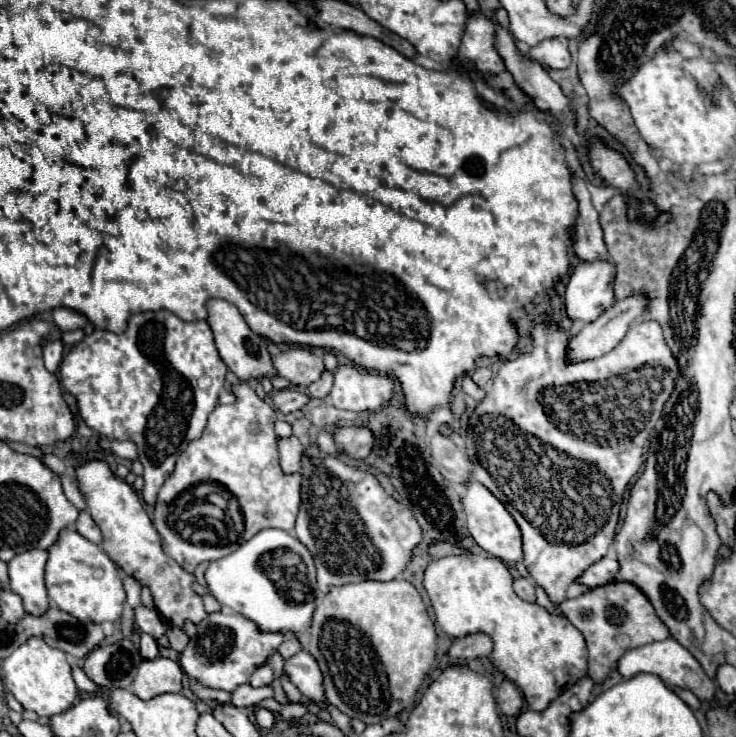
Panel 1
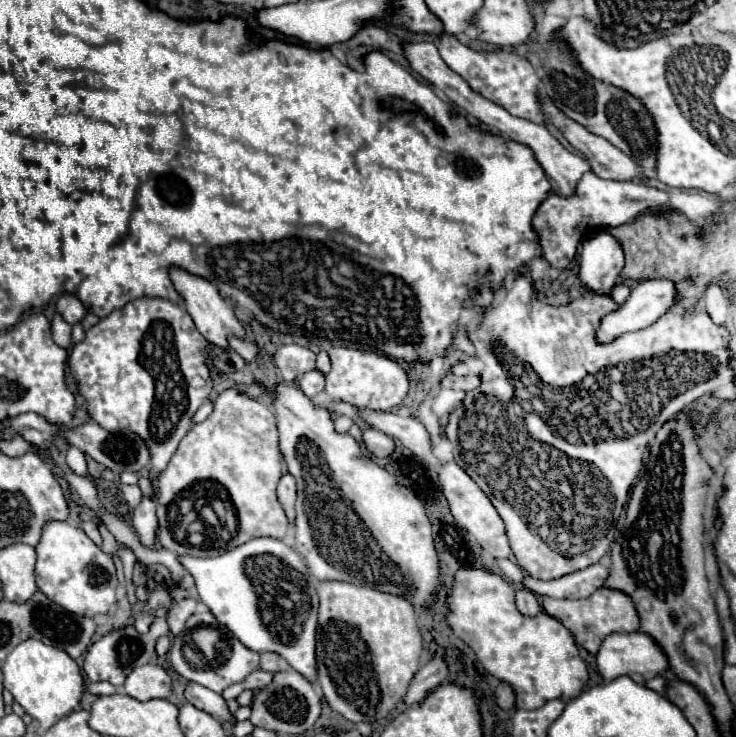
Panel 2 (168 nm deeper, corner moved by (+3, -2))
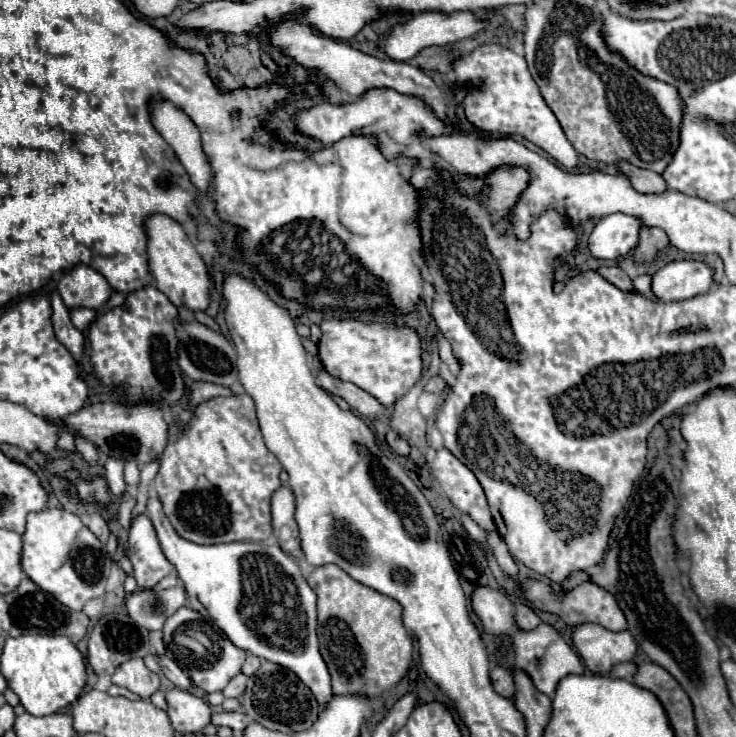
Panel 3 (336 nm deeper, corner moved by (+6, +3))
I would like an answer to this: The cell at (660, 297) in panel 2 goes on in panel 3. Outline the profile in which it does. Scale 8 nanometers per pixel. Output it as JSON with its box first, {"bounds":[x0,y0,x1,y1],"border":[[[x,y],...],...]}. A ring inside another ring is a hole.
{"bounds":[652,261,712,301],"border":[[[672,261],[652,275],[652,293],[658,301],[682,301],[708,291],[712,269],[700,261]]]}

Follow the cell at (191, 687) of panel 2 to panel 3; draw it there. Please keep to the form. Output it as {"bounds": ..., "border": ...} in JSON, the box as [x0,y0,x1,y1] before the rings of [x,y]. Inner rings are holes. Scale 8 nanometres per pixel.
{"bounds":[158,655,194,691],"border":[[[164,655],[164,657],[158,659],[158,663],[160,663],[164,675],[172,681],[172,685],[176,689],[182,689],[182,691],[190,691],[192,689],[192,685],[194,685],[192,679],[188,679],[188,675],[178,667],[178,663],[174,659],[170,659],[170,657]]]}

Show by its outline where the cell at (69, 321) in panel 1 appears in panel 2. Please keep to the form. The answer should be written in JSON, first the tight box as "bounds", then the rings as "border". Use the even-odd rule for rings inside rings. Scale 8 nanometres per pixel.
{"bounds":[57,294,87,324],"border":[[[61,294],[59,300],[57,300],[57,312],[69,322],[69,324],[75,324],[75,322],[81,322],[83,316],[87,314],[87,308],[81,304],[81,300],[73,294]]]}

